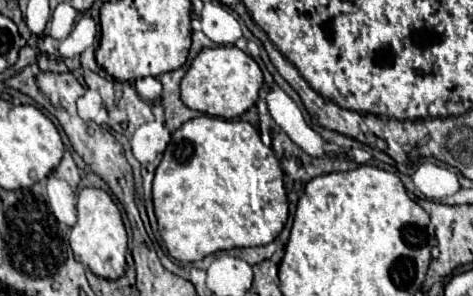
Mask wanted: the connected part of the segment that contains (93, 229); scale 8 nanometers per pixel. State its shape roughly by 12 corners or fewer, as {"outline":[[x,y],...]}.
{"outline":[[83,188],[69,244],[105,280],[125,274],[127,232],[111,196]]}

